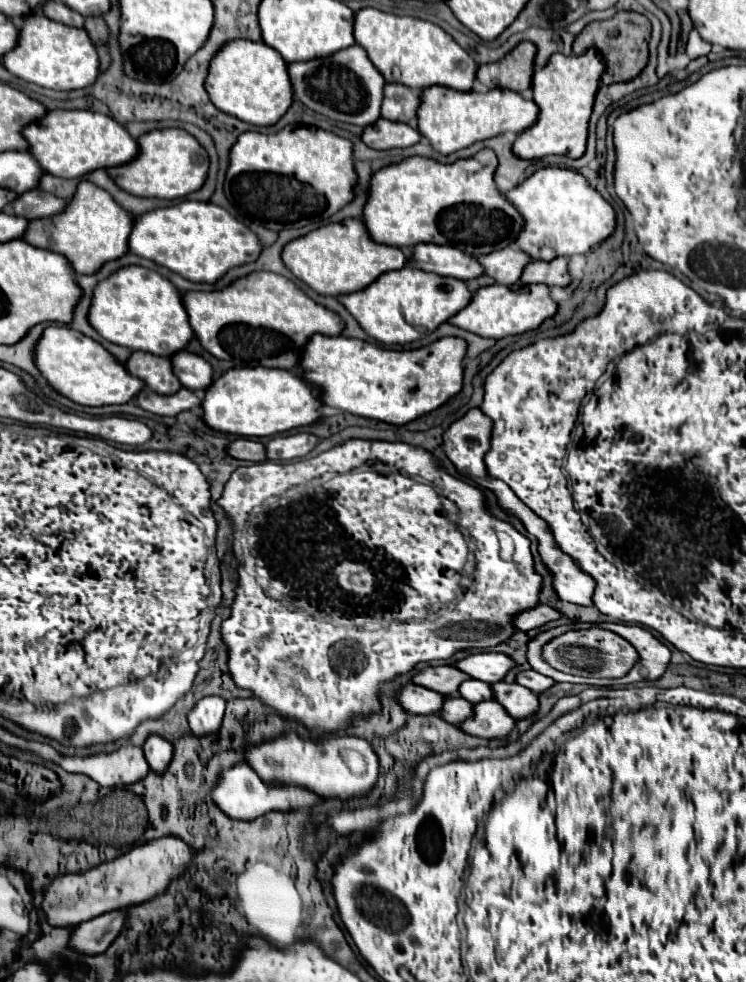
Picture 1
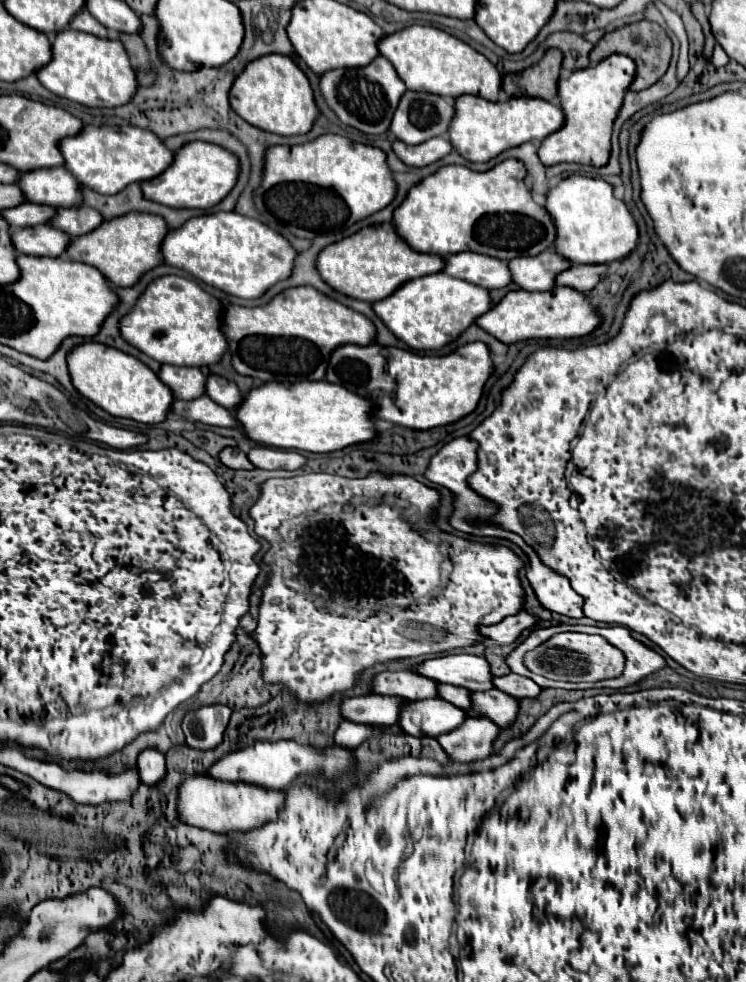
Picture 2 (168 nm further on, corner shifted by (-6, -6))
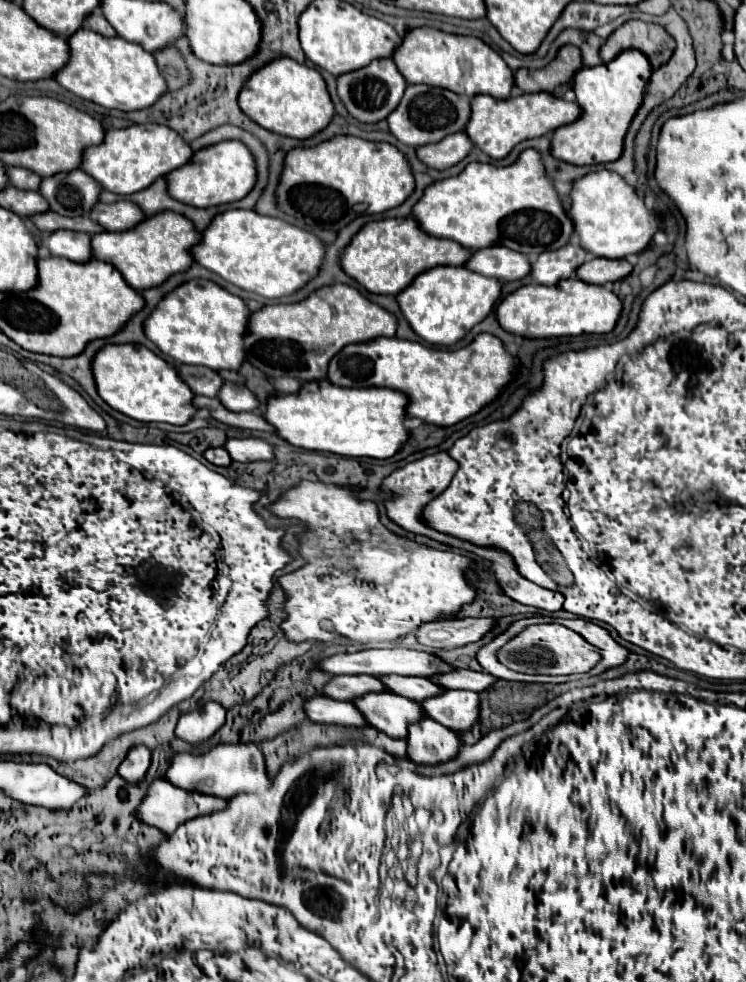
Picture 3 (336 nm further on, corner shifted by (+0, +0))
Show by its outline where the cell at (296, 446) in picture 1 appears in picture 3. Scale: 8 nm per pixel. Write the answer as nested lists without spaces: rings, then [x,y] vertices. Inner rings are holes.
[[[256,437],[228,439],[224,443],[224,449],[230,453],[232,461],[250,463],[250,461],[268,461],[268,459],[274,459],[272,445],[262,441],[262,439],[256,439]]]

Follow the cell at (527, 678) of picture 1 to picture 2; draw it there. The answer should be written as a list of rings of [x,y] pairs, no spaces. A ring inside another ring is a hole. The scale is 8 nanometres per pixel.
[[[510,673],[510,675],[504,675],[504,677],[494,677],[494,687],[508,693],[508,695],[518,697],[518,699],[536,697],[542,691],[542,687],[536,685],[532,679],[520,677],[516,673]]]

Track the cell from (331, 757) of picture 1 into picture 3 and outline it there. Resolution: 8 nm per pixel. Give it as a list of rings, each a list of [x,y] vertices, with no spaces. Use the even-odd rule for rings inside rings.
[[[216,745],[204,755],[176,753],[170,761],[170,767],[164,773],[164,779],[182,787],[186,791],[198,791],[204,795],[214,795],[220,799],[230,799],[240,793],[262,793],[270,787],[270,779],[266,775],[262,751],[248,745]]]

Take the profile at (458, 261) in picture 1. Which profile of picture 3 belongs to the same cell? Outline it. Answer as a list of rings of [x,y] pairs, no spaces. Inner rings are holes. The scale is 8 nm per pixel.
[[[500,245],[474,251],[466,267],[486,277],[496,277],[500,281],[518,281],[530,275],[530,259]]]

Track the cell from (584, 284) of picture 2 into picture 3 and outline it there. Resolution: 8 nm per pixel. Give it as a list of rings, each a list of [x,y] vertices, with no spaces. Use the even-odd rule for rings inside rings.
[[[594,257],[592,261],[586,261],[582,267],[578,267],[578,277],[586,283],[614,283],[624,279],[632,273],[632,265],[626,259],[606,259],[606,257]]]

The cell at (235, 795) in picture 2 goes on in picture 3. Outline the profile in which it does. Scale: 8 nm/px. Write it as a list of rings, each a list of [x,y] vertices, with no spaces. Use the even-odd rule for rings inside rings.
[[[156,779],[148,787],[142,803],[136,807],[136,819],[150,827],[162,829],[162,833],[166,833],[166,835],[172,835],[172,831],[178,827],[178,823],[186,823],[186,819],[194,819],[194,815],[206,815],[206,811],[220,811],[222,807],[226,807],[224,799],[202,795],[196,791],[184,791],[184,789],[170,785],[164,779]]]

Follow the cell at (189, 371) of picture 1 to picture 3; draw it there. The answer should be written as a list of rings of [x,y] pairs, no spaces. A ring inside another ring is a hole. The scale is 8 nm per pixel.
[[[226,383],[220,391],[220,401],[230,409],[230,411],[256,411],[260,407],[258,397],[242,385],[234,385],[234,383]]]

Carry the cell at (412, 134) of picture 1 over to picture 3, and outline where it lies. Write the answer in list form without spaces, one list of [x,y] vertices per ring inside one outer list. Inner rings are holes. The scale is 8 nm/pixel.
[[[462,131],[462,133],[454,133],[446,139],[442,139],[440,143],[432,143],[432,145],[424,145],[418,147],[418,157],[432,169],[448,169],[456,163],[460,163],[470,151],[472,151],[472,143],[470,137]]]

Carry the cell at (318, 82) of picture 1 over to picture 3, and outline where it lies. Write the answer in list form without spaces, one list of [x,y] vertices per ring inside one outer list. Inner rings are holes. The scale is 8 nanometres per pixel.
[[[374,59],[368,67],[362,67],[358,71],[346,73],[338,77],[338,95],[342,103],[348,107],[350,115],[356,117],[362,123],[376,123],[382,121],[398,107],[404,91],[406,91],[406,79],[396,69],[396,63],[392,59]]]

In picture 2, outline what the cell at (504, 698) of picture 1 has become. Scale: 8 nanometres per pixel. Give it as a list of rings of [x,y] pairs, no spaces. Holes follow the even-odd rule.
[[[498,689],[472,693],[472,709],[468,711],[472,717],[486,715],[496,725],[510,727],[516,721],[516,713],[520,713],[520,703],[516,697],[508,697],[508,693],[500,693]]]

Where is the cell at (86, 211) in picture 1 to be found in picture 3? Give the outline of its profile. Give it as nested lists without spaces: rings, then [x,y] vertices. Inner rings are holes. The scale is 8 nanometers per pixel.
[[[164,211],[142,221],[130,231],[124,233],[104,231],[94,235],[92,251],[94,259],[114,265],[124,275],[130,287],[134,287],[136,291],[144,291],[162,285],[174,273],[188,271],[194,263],[194,259],[190,259],[190,247],[194,247],[198,239],[202,239],[202,235],[200,231],[196,231],[194,223],[186,221],[184,215],[178,215],[174,211]]]

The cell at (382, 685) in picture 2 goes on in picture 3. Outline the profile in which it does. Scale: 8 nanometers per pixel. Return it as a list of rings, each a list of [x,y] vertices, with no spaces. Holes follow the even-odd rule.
[[[338,675],[332,677],[320,691],[320,695],[336,699],[336,701],[350,701],[354,697],[362,697],[366,693],[384,691],[384,685],[372,675]]]

